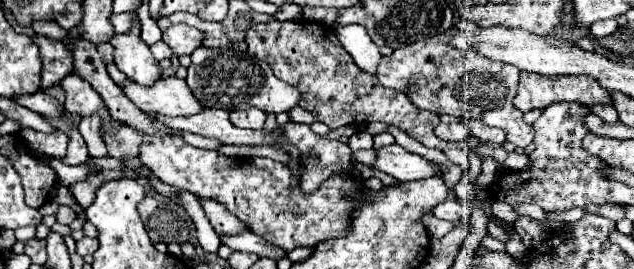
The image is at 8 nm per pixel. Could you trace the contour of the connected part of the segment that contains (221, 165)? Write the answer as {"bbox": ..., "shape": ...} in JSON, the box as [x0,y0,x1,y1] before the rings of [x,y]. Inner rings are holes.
{"bbox":[67,40,361,252],"shape":[[[67,40],[67,44],[75,54],[77,72],[101,94],[105,106],[111,112],[111,118],[143,134],[139,158],[143,160],[143,164],[147,164],[147,168],[155,172],[155,176],[159,176],[159,180],[201,198],[221,202],[249,230],[253,230],[257,236],[263,236],[267,242],[281,246],[286,252],[299,246],[313,248],[319,242],[347,236],[353,220],[353,210],[359,204],[359,200],[349,198],[349,194],[361,192],[359,180],[333,174],[315,192],[303,192],[301,178],[281,162],[269,158],[227,158],[215,150],[189,146],[181,136],[155,128],[145,112],[141,112],[123,94],[123,90],[109,78],[95,44],[91,44],[89,40]]]}

